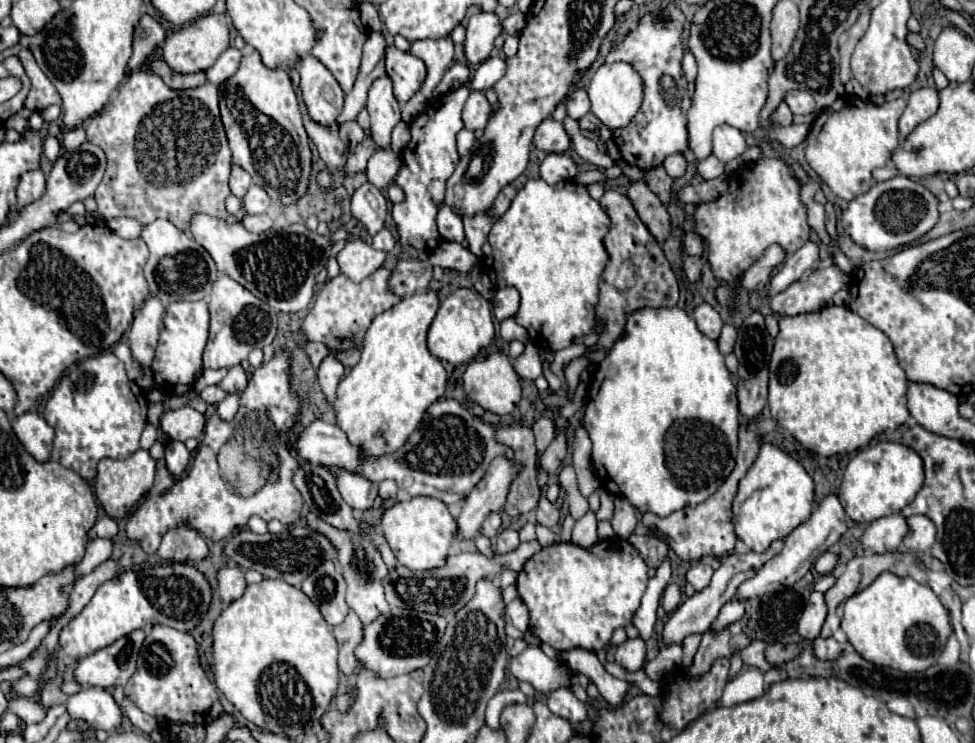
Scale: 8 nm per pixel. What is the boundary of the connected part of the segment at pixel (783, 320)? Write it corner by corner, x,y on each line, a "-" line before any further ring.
824,307
816,313
780,317
780,333
770,357
768,407
772,419
812,453
822,457
846,455
868,445
878,433
898,429
908,419
906,375
890,339
852,313
848,307

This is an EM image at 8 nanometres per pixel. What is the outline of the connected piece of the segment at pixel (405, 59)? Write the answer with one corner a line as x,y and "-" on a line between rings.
390,45
386,47
386,75
392,79
398,103
404,105
420,89
426,77
426,65
412,53

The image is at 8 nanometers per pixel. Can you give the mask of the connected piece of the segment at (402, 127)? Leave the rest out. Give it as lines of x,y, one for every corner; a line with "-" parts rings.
400,121
392,131
392,151
402,153
402,149
406,147
408,141
410,141
410,127
408,127
408,123

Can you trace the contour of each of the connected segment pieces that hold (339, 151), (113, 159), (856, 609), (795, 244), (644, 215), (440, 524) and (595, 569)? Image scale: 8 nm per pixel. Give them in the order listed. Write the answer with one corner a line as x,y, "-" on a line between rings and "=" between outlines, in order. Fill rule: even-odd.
300,103
300,111
302,111
302,117
304,117
304,127
308,131
308,137
314,141
314,145
316,145
322,161
332,171
338,171
340,175
348,175
344,171
346,157
348,157
348,147
346,147
346,143
340,141
336,127
322,127
322,125
310,121
304,103
=
150,69
134,71
126,83
114,93
104,113
96,115
86,127
88,139
98,145
108,159
108,169
102,183
96,189
98,215
104,221
114,217
132,217
142,225
150,225
156,219
168,219
178,229
188,231
190,219
196,213
206,213
218,219
226,219
224,201
230,195
230,159
226,133
218,111
218,85
204,83
194,89
170,89
=
882,573
872,585
844,603
842,631
856,653
866,661
902,673
918,673
938,661
952,633
952,625
948,611
928,585
902,579
894,573
=
776,157
758,159
750,167
746,167
744,171
736,173
734,179
730,181
730,189
726,195
696,207
694,225
696,225
696,233
708,241
710,267
712,267
714,275
722,281
738,279
744,273
744,269
748,269
756,259
760,259
764,249
770,247
772,243
782,245
784,251
796,251
810,239
810,227
806,221
806,207
800,201
800,183
792,177
788,165
=
642,181
630,185
628,197
634,203
638,217
650,229
652,237
658,243
664,243
670,237
670,215
668,215
666,207
660,203
660,199
=
428,497
400,501
394,507
386,509
380,527
400,565
414,571
426,571
446,565
448,549
456,539
456,521
450,515
448,507
442,501
=
616,537
616,539
604,539
604,541
600,541
598,545
594,545
594,547
590,547
590,549
582,549
582,547
574,545
574,543
554,543
554,545
550,545
550,547
540,549
532,559
526,561
524,569
518,573
518,583
516,583
516,585
518,585
520,599
522,599
522,601
528,605
528,609
530,609
530,631
532,631
532,635
540,637
542,643
552,645
556,651
568,651
568,649
576,649
576,647
586,649
586,651
598,651
598,649
604,649
604,647
610,645
612,633
614,633
618,627
628,627
628,625
630,625
630,621
632,621
636,609
640,607
640,599
642,599
644,591
646,591
646,585
648,585
648,567
646,567
646,563
642,561
642,557
636,553
636,549
634,549
628,541
622,541
622,539
618,539
618,537

